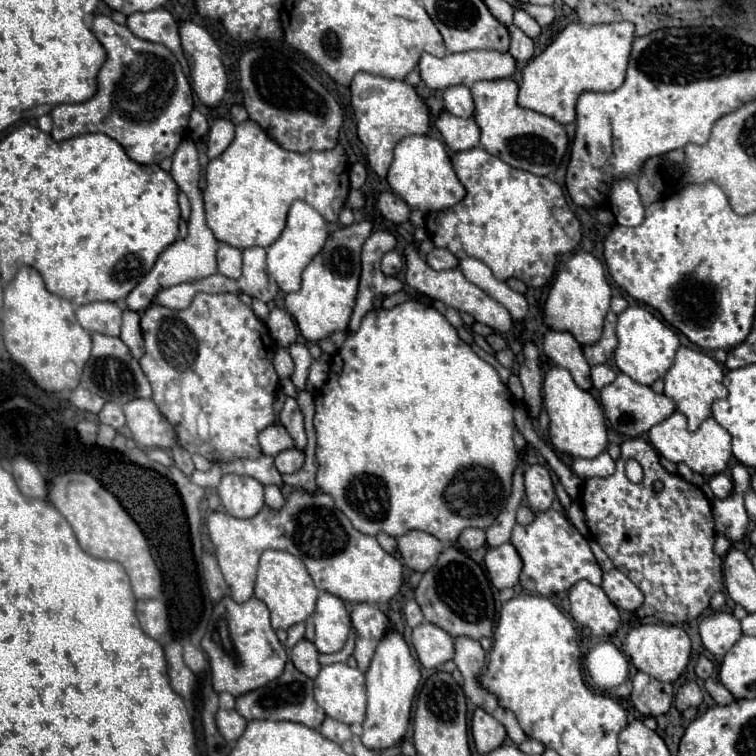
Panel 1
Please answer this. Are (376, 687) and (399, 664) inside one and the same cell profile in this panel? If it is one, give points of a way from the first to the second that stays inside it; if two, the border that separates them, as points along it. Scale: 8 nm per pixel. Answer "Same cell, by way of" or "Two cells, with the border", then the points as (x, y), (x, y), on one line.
Same cell, by way of (401, 688)

